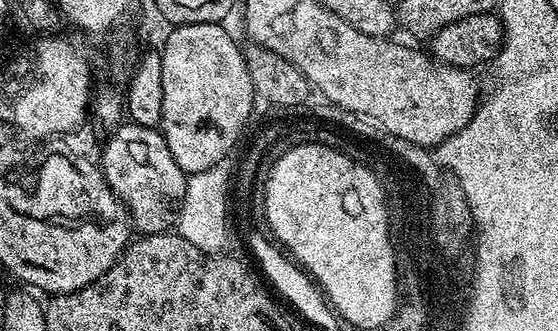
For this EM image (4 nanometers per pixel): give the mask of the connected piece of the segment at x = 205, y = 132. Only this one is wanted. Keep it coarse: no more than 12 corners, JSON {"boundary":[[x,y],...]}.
{"boundary":[[224,24],[170,28],[160,130],[181,170],[232,145],[249,110]]}

